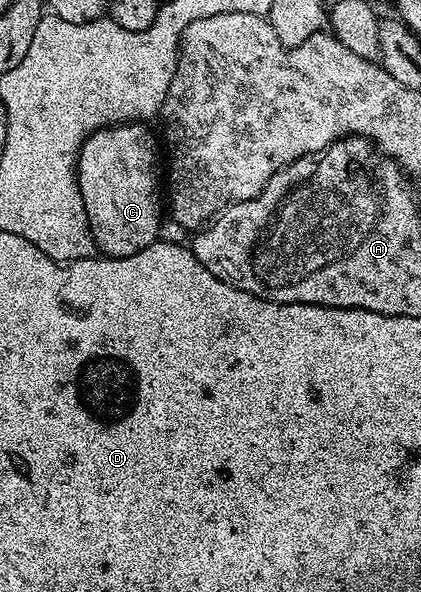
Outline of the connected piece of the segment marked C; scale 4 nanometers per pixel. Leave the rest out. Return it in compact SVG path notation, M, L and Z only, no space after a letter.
M133 121L95 131L76 157L76 180L97 248L113 259L130 257L157 242L162 211L162 175L156 172L156 143L147 126Z

